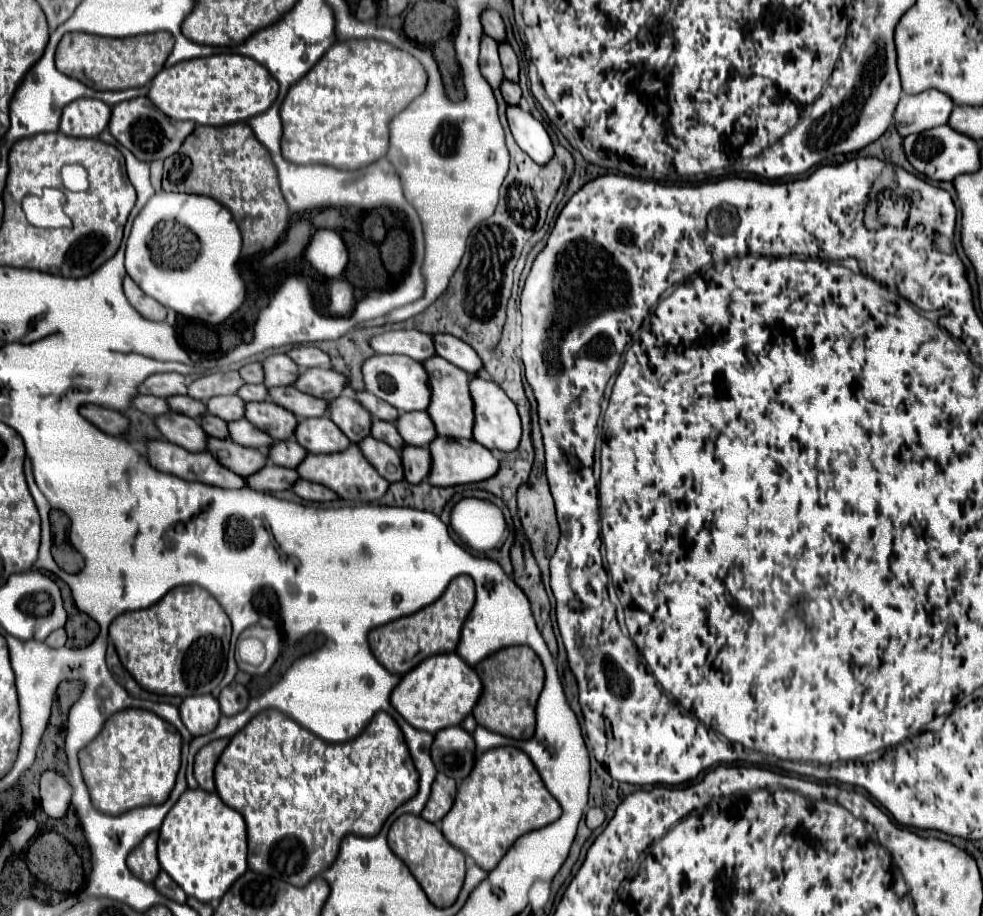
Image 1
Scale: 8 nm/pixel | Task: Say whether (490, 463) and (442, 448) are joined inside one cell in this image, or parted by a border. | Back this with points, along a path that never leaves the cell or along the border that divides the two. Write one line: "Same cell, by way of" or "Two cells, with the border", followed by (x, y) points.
Same cell, by way of (476, 466), (452, 454)

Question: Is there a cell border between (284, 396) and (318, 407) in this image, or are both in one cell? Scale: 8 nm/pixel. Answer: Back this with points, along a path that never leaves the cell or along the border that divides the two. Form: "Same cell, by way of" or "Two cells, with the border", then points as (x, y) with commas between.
Same cell, by way of (301, 404)

